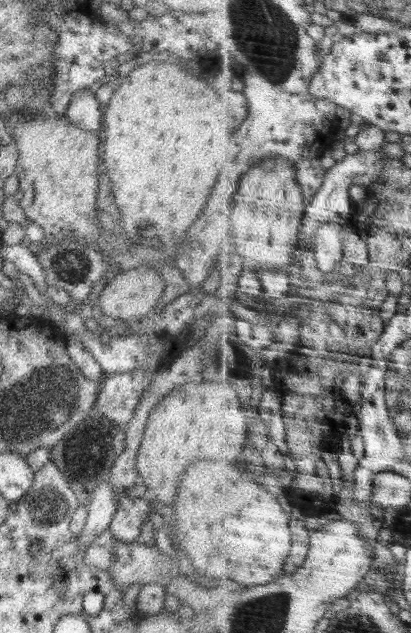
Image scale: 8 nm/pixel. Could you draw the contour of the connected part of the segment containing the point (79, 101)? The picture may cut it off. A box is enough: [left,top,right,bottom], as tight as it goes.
[64,88,103,134]

